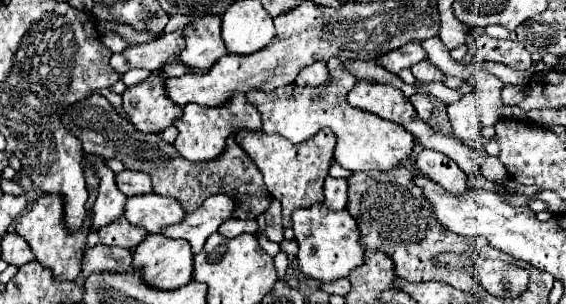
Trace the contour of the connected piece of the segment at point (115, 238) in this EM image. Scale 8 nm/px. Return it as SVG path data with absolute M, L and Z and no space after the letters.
M120 217L116 223L112 223L110 227L102 227L98 229L100 235L100 243L108 245L108 247L126 247L126 249L134 249L138 243L142 243L148 235L148 231L144 227L136 227L132 223L128 223L126 217Z

